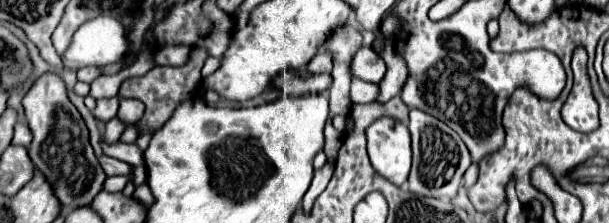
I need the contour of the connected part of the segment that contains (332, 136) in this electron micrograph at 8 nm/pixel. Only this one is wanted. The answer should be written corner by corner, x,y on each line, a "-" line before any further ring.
328,119
328,123
326,123
324,137
326,137
324,153
328,155
328,163
334,163
334,161
336,161
336,155
338,155
338,149
340,149
340,145
342,145
342,133
332,127
332,121
330,121
330,119

